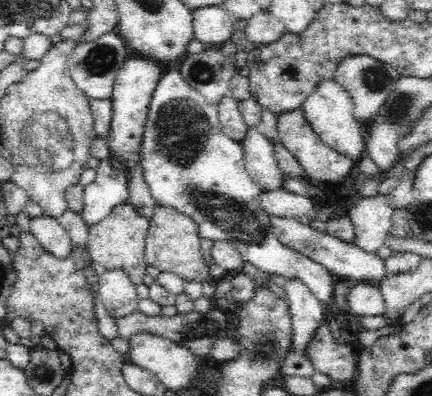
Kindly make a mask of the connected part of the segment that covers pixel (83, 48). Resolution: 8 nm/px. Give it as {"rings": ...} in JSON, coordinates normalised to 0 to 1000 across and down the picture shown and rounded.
{"rings":[[[248,81],[220,101],[176,109],[157,162],[162,189],[183,230],[204,247],[248,253],[259,240],[264,202],[289,152],[294,152],[294,131],[282,93],[271,81]]]}

